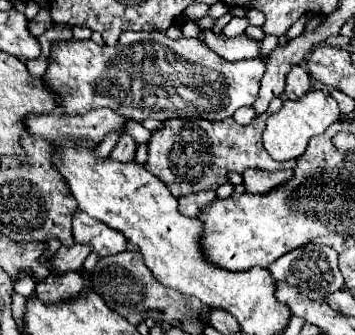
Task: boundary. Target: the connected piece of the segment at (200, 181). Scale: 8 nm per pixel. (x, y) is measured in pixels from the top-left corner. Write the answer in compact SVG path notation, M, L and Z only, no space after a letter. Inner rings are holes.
M275 97L268 112L257 115L249 125L239 125L231 117L223 121L207 121L207 119L167 119L163 125L151 133L151 139L147 143L149 147L149 159L147 159L147 171L159 177L167 189L175 195L187 195L193 191L215 191L223 183L227 183L227 173L243 173L249 167L255 169L293 169L297 159L277 163L269 159L267 151L262 146L262 132L265 129L269 115L279 111L283 101Z

